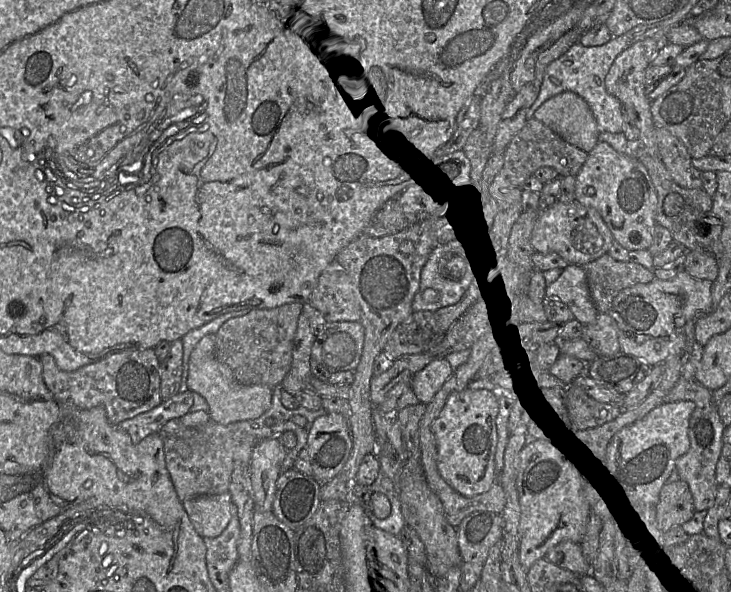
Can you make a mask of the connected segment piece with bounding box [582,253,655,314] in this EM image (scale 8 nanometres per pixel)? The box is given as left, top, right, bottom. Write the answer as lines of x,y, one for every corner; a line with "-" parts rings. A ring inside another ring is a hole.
608,253
592,262
582,265
582,267
586,275
593,304
599,313
608,314
612,307
613,300
624,289
638,283
647,284
655,279
653,270
647,269
643,265
633,261
615,260

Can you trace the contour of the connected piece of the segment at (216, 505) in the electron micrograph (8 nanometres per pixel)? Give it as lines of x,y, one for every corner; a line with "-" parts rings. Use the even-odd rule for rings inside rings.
229,491
220,495
202,495
182,502
194,528
202,537
217,537
228,526
233,505

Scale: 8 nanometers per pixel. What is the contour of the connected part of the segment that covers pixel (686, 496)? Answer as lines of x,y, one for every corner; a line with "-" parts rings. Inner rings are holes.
683,480
665,483
655,508
655,520
661,529
681,526
695,513
693,497

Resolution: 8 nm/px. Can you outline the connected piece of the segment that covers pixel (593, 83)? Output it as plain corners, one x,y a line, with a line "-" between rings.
669,18
654,24
637,25
621,36
613,36
607,43
601,46
585,47
580,42
574,43
563,55
546,67
539,95
528,109
528,119
534,117
535,111
548,99
560,93
570,91
576,93
588,103
600,132
623,132
630,143
639,143
639,133
636,126
631,124
627,130
625,129
624,108
621,102
607,91
605,78
614,60
620,53
646,37
664,34
672,26
673,24
670,24

